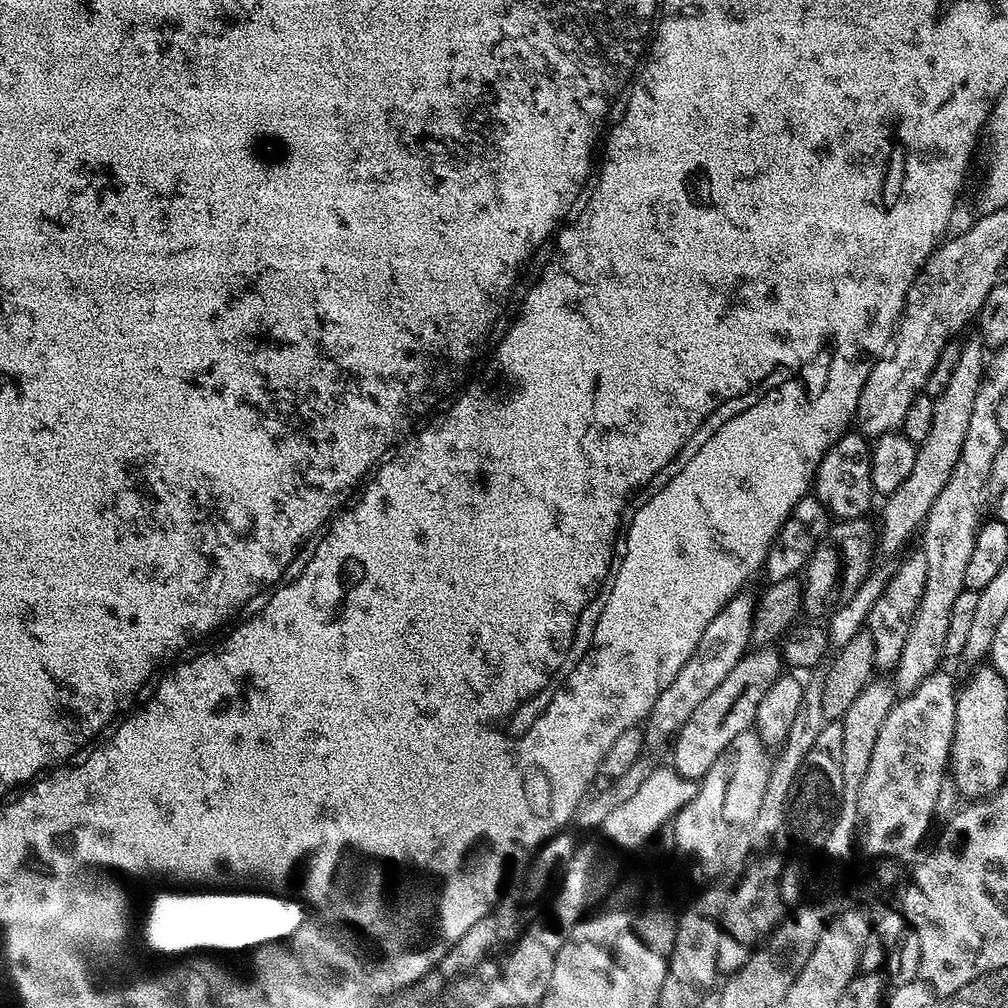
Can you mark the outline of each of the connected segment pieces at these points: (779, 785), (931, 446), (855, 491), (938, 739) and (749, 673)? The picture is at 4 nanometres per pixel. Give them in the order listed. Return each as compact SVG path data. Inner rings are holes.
M816 670L811 673L811 676L812 681L807 681L804 684L802 706L798 706L798 714L794 717L793 724L790 725L790 730L786 734L784 743L779 747L780 757L777 755L772 762L772 770L768 775L766 794L762 800L762 810L758 810L758 822L754 822L754 834L756 835L754 844L757 849L766 847L768 839L776 831L779 833L783 829L788 791L796 783L796 775L806 758L806 753L810 750L810 746L814 746L814 741L818 738L818 734L822 734L822 726L826 723L826 717L822 710L824 672Z
M973 338L973 340L963 341L960 344L954 374L950 374L950 382L946 382L946 390L942 390L942 394L932 401L934 422L930 422L930 434L926 434L926 438L916 449L911 473L907 476L906 482L902 482L902 486L898 486L898 490L894 490L894 494L883 497L881 504L884 505L880 508L880 524L878 520L878 552L879 555L884 555L881 557L892 558L895 552L905 546L910 536L915 532L917 535L921 531L924 519L930 514L930 506L934 506L934 498L938 498L938 494L942 494L942 486L946 486L954 466L958 466L958 454L962 454L962 442L966 442L966 430L970 430L970 414L974 414L974 398L978 394L980 383L984 381L985 367L986 349L983 340Z
M856 430L845 432L822 458L816 471L814 495L833 517L836 515L837 521L858 520L869 515L868 507L874 501L871 465L869 441Z
M937 670L930 678L926 678L926 682L922 682L922 686L901 695L890 714L886 714L886 722L882 722L882 731L874 746L874 755L866 769L866 778L862 778L862 790L858 790L856 843L859 851L875 858L900 858L903 852L912 852L923 842L936 816L938 790L942 790L942 782L950 768L957 691L958 684L944 670Z
M760 646L755 650L748 651L740 659L738 666L734 666L734 670L730 670L730 674L726 674L726 679L698 705L698 710L694 710L694 714L690 714L690 718L675 734L674 743L671 745L673 748L670 764L678 774L682 774L682 778L700 781L706 774L706 770L710 770L710 766L714 766L718 754L722 754L722 750L726 750L726 746L730 746L730 742L734 742L734 738L738 738L738 734L749 731L755 725L758 702L762 702L766 690L770 690L770 686L774 686L774 682L782 675L782 656L777 649L776 652L774 649L775 647L772 646Z

